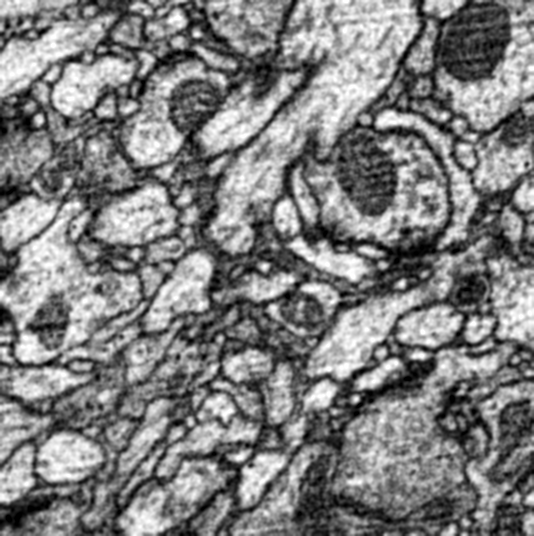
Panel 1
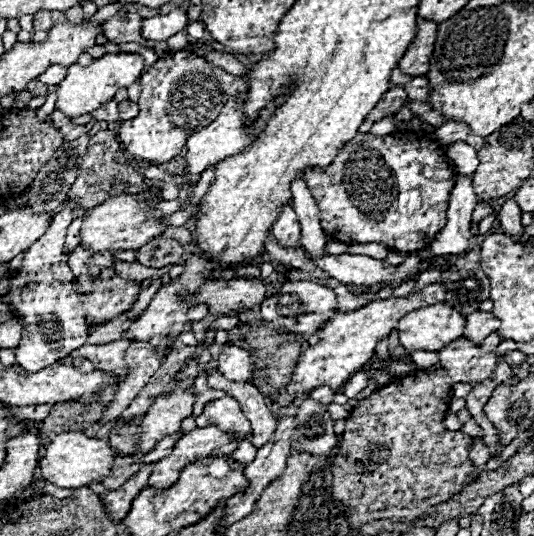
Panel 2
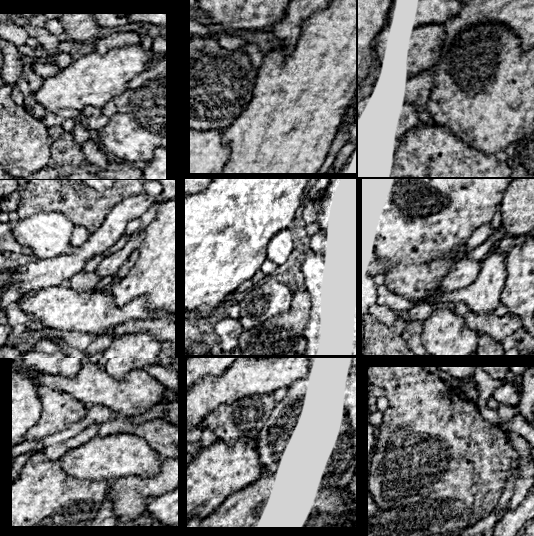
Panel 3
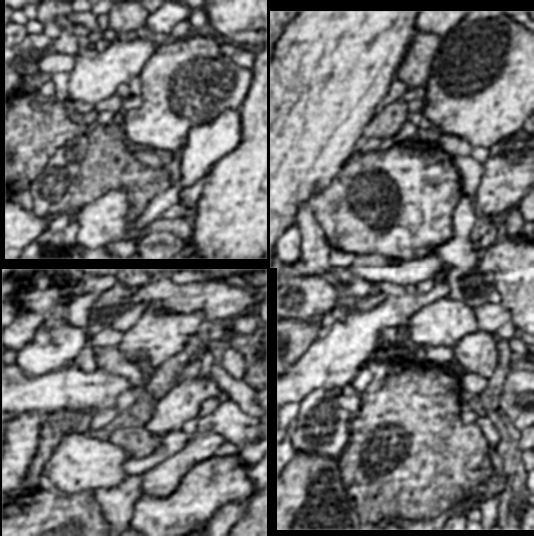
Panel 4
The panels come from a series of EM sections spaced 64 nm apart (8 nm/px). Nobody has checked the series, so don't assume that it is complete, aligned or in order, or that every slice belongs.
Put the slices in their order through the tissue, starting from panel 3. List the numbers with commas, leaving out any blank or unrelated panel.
3, 4, 2, 1

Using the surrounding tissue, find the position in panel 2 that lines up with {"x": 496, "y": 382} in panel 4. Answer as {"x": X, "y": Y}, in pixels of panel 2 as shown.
{"x": 486, "y": 388}

